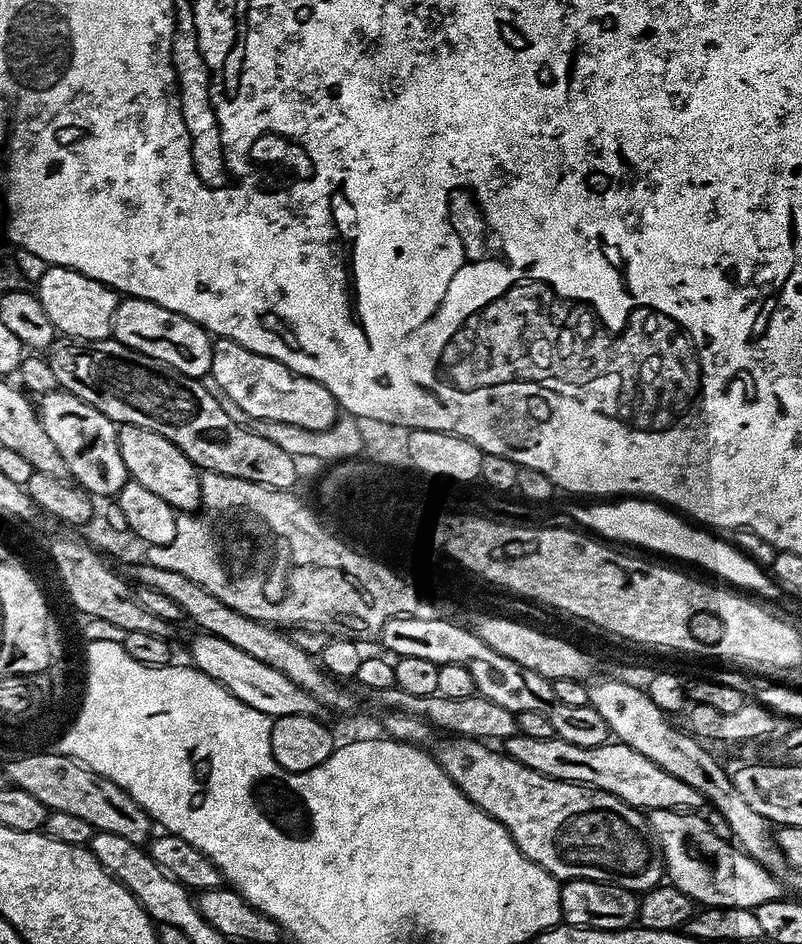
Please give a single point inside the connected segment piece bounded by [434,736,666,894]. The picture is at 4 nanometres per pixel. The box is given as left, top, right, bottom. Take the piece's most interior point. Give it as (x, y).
(573, 832)

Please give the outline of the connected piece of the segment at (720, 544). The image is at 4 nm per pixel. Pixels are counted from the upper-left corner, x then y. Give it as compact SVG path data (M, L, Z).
M638 492L638 494L636 494L636 496L628 496L628 494L626 494L626 500L624 500L624 502L620 502L620 504L618 504L618 506L612 506L612 508L600 508L600 506L596 506L596 508L594 508L594 506L592 506L592 510L586 510L586 508L572 508L572 506L562 506L562 508L563 508L563 511L564 511L565 513L567 513L567 515L568 515L569 517L571 517L572 520L577 520L577 522L575 521L575 523L576 523L577 525L585 524L585 526L584 526L584 525L580 525L580 526L583 526L585 529L593 528L593 530L592 530L592 529L588 529L588 530L591 530L593 533L601 532L601 534L600 534L600 533L596 533L596 534L599 534L601 537L609 536L609 538L608 538L608 537L604 537L604 538L607 538L609 541L612 541L612 540L629 540L629 542L632 543L632 544L641 544L641 546L644 547L644 548L653 548L653 550L656 551L656 552L665 552L665 554L668 555L668 556L677 556L678 559L680 559L680 560L689 560L689 562L692 563L692 564L701 564L701 566L704 567L706 571L708 571L708 572L713 572L714 575L716 575L716 576L721 576L721 578L724 579L724 580L729 580L729 582L728 582L728 581L724 581L724 582L727 582L729 585L735 586L737 589L740 589L740 590L747 590L749 593L757 592L757 594L756 594L756 593L752 593L752 594L755 594L757 597L765 596L765 598L764 598L764 597L760 597L760 598L763 598L765 601L768 601L768 600L776 600L776 599L779 598L779 596L782 596L782 589L781 589L780 585L777 584L776 581L775 581L775 579L773 579L773 577L772 577L771 575L769 575L769 573L768 573L767 571L765 571L765 569L764 569L763 567L761 567L761 565L757 564L755 560L749 560L748 557L744 555L744 553L739 552L739 550L738 550L737 548L732 548L731 546L729 546L728 543L726 543L725 540L723 540L723 538L721 538L719 535L713 534L711 531L708 531L708 530L701 530L699 527L693 526L691 523L689 523L689 521L688 521L687 519L681 518L679 515L677 515L677 513L676 513L675 511L669 510L667 507L661 506L659 503L653 502L653 501L649 498L649 496L646 495L646 494L640 494L640 492Z

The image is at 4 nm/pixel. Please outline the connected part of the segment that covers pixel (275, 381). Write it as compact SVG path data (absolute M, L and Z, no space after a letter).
M213 339L210 380L217 389L220 387L224 391L223 399L233 409L241 408L256 420L269 420L272 426L289 424L318 434L338 419L336 399L330 390L326 390L326 386L291 372L274 358L254 354L233 340Z

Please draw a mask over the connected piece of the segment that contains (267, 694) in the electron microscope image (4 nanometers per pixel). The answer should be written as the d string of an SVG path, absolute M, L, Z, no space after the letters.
M196 634L192 640L191 663L202 674L214 678L234 698L246 702L246 706L254 706L254 710L262 710L270 718L302 714L303 716L319 717L322 705L313 696L306 694L300 686L294 686L282 670L274 670L274 666L266 666L266 662L258 662L258 658L246 654L246 650L238 650L238 646L230 646L217 636Z

